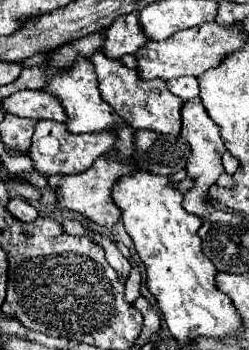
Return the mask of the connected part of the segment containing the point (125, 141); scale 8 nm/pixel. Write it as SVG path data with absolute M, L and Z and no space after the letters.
M77 58L77 64L67 70L67 72L61 72L57 74L55 78L49 78L49 84L45 86L47 92L51 92L53 96L57 96L63 106L65 106L65 112L67 112L67 128L75 134L81 134L81 132L101 132L101 130L117 130L117 144L115 148L111 150L111 154L115 154L117 158L131 158L133 154L133 128L121 118L117 116L111 106L99 96L99 90L97 90L97 80L95 80L95 70L93 66L89 64L89 60L85 58Z

